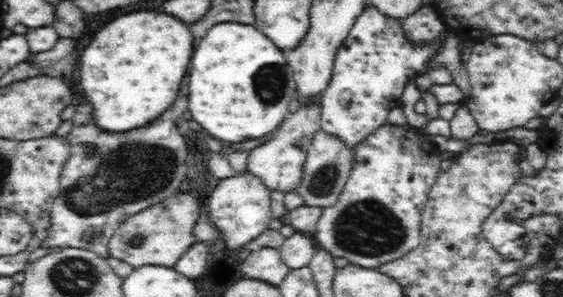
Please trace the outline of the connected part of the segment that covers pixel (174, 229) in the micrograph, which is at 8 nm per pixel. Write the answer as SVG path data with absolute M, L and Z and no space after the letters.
M178 192L148 210L131 215L108 240L108 257L118 259L127 266L173 267L194 243L192 229L200 217L200 203L192 193Z

